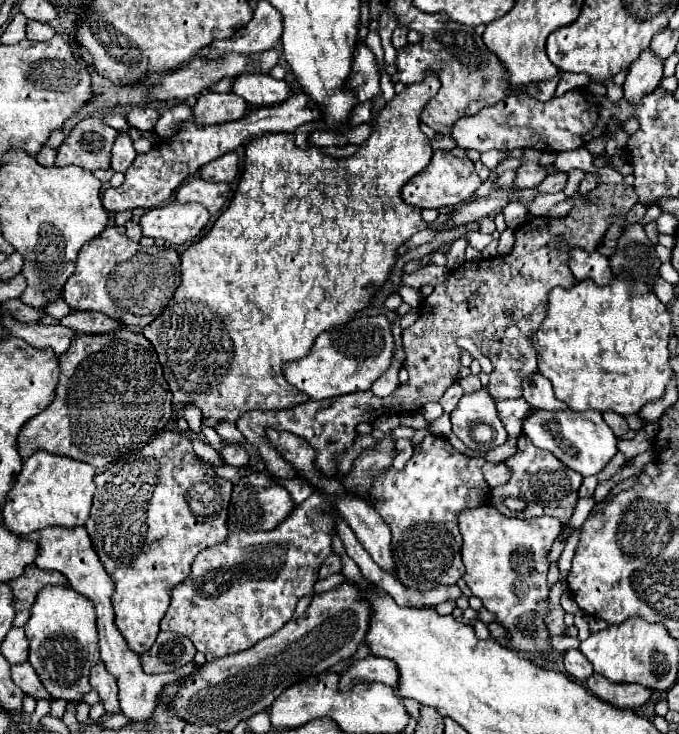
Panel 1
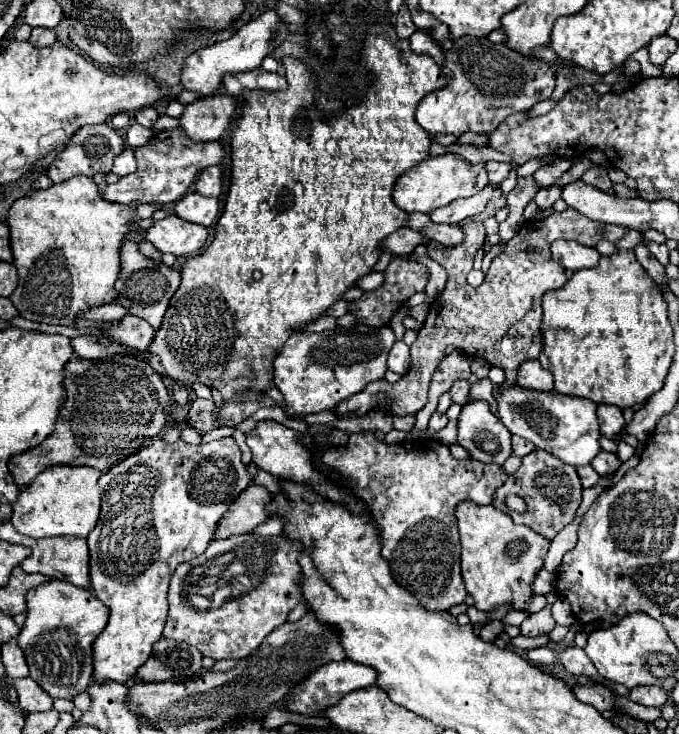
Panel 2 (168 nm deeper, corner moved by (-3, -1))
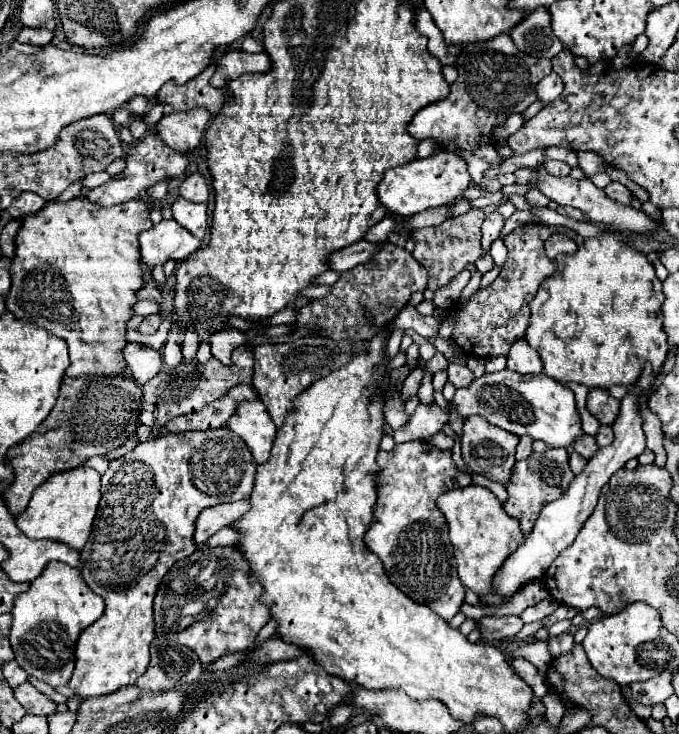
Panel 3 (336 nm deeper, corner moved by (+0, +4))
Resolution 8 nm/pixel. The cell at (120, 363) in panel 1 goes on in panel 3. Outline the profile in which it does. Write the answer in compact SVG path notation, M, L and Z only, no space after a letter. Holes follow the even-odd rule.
M129 373L115 377L65 377L59 399L39 433L7 453L7 459L15 471L13 487L9 487L3 495L9 511L13 515L25 511L31 493L53 471L75 469L93 455L109 453L111 449L121 447L135 433L139 423L139 405L143 405L141 395L141 385Z

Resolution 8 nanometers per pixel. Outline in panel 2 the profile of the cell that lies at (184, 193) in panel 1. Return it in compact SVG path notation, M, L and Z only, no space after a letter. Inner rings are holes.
M190 192L176 202L174 214L180 218L186 218L192 224L210 226L218 214L218 200Z

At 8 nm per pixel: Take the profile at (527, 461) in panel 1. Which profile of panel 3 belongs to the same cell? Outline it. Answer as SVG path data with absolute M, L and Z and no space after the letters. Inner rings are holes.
M547 449L547 451L543 451L543 455L531 453L531 457L527 457L525 461L515 463L511 479L505 485L509 497L507 497L507 501L503 501L503 509L507 511L507 515L517 517L521 521L521 529L525 535L533 529L541 509L549 501L555 501L557 497L567 493L567 489L575 477L569 467L567 457L569 457L569 453L565 449Z

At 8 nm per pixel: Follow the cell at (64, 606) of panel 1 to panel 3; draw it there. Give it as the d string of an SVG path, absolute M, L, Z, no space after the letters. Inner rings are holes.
M49 563L45 571L31 581L29 591L21 593L13 605L13 625L9 641L17 663L31 675L51 687L69 685L75 669L75 645L83 629L95 623L105 611L103 597L95 595L81 577L79 569L65 563Z

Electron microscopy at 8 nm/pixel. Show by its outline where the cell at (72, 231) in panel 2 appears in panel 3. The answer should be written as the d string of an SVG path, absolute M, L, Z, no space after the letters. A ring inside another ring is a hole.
M87 197L71 201L49 201L45 209L29 213L21 219L21 229L15 237L15 257L11 265L11 293L7 295L7 311L15 317L27 319L47 331L63 337L69 345L71 365L69 377L79 375L117 375L125 371L121 349L125 347L125 323L133 315L131 307L137 303L135 291L143 285L139 267L139 233L149 229L149 205L145 201L127 201L113 207L93 205Z

